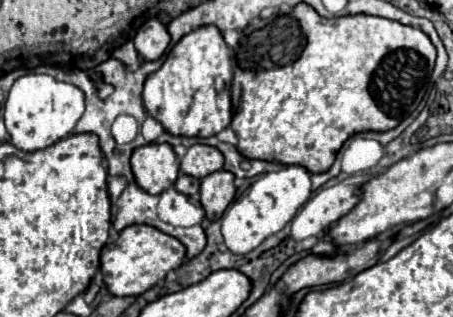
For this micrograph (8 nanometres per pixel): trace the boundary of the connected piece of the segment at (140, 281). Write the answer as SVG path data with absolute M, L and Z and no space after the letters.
M133 224L119 232L115 242L107 242L101 250L101 272L107 290L115 296L139 296L153 284L163 280L169 270L175 270L185 260L185 246L161 230L147 224Z

